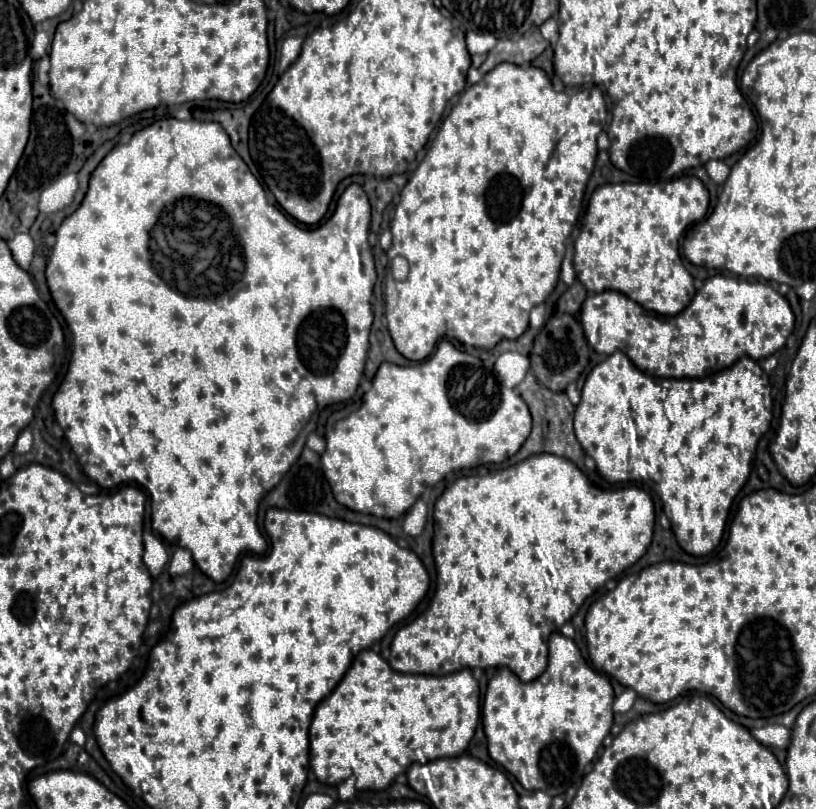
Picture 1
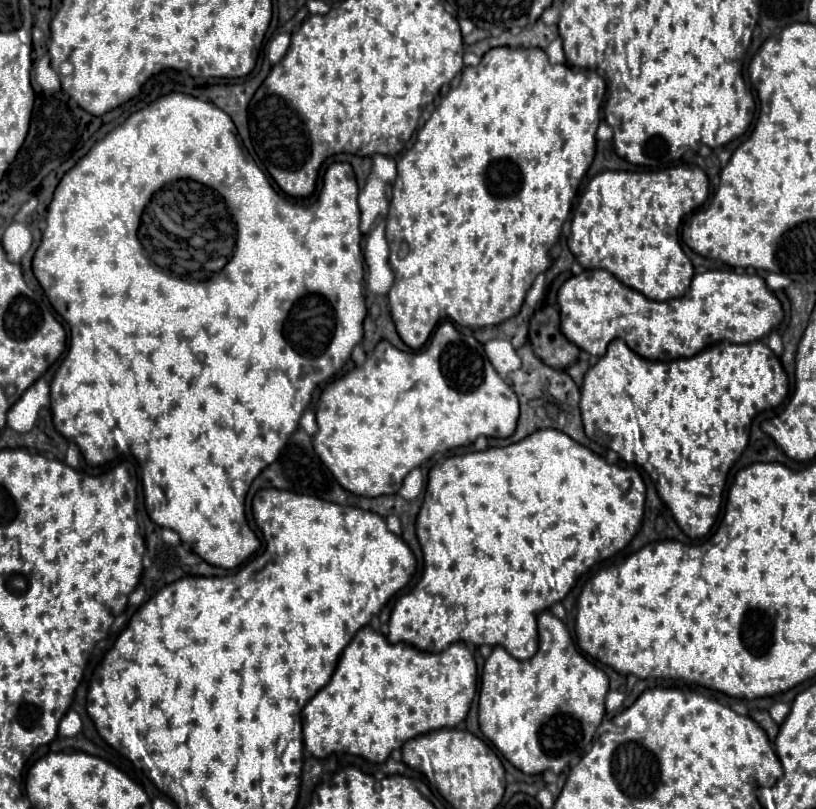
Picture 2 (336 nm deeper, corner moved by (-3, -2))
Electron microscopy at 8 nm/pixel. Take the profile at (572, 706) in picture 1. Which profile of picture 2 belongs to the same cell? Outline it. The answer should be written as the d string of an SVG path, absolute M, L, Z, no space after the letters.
M543 611L539 615L539 651L535 657L517 661L497 645L485 661L479 691L479 727L481 733L501 751L501 755L519 771L527 775L553 771L559 775L591 751L591 743L605 715L607 691L607 675L575 649L567 627L551 611Z

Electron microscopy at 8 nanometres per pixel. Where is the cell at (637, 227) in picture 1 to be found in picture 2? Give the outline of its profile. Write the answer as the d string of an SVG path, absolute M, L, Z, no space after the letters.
M679 165L653 173L599 173L589 181L575 209L569 249L583 269L605 269L651 301L679 299L695 275L679 245L679 225L685 215L702 207L709 195L709 179L697 165Z

